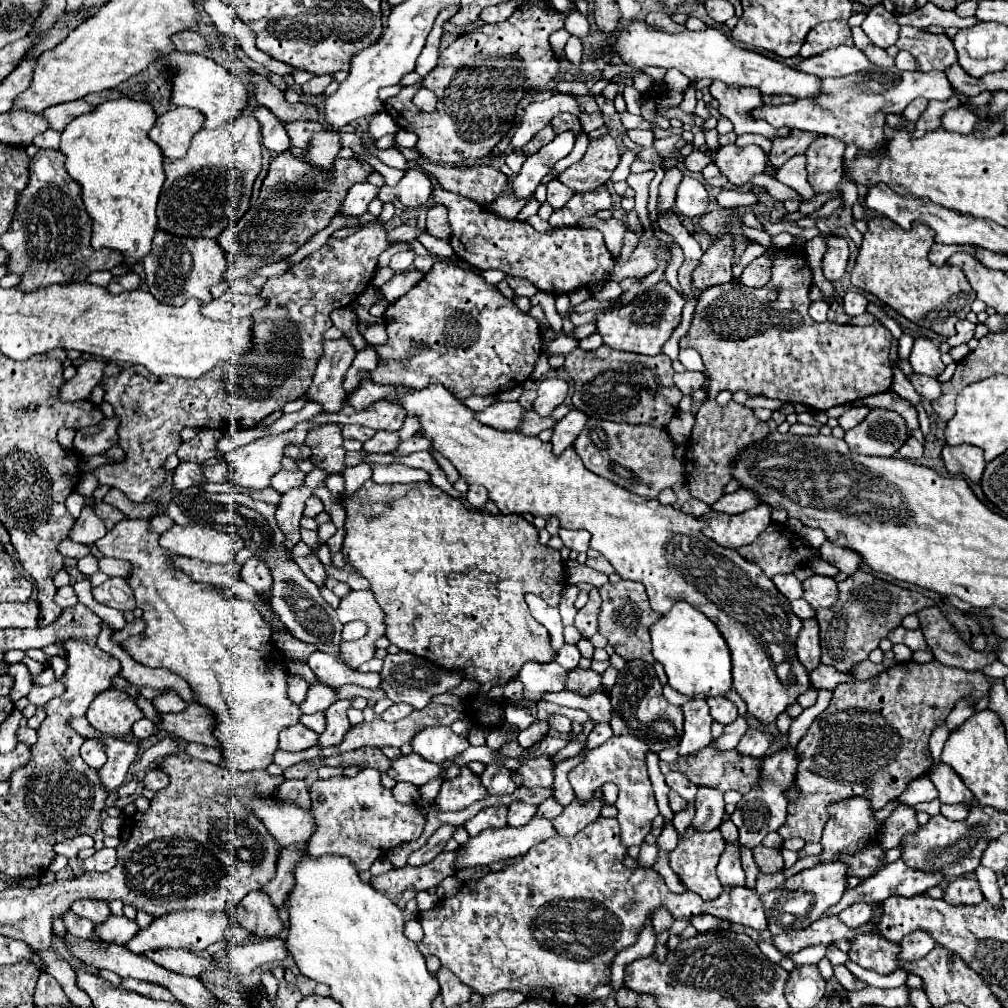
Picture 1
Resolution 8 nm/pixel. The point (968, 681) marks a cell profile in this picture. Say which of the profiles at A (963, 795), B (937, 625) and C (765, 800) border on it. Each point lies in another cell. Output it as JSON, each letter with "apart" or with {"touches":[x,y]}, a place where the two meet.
{"A":{"touches":[929,767]},"B":{"touches":[955,666]},"C":{"touches":[798,763]}}

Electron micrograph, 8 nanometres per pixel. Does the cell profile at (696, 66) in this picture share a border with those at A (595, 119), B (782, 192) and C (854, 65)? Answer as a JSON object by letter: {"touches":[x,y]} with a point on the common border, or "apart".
{"A":"apart","B":"apart","C":{"touches":[807,72]}}

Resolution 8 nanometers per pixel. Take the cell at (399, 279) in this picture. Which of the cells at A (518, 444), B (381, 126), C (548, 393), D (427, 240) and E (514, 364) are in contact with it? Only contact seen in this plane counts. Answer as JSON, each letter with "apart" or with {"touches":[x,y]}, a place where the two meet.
{"A":"apart","B":"apart","C":"apart","D":"apart","E":{"touches":[407,291]}}

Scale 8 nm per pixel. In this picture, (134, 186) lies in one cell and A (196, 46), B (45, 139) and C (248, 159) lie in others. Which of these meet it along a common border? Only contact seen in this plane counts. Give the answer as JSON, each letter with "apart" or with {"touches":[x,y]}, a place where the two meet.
{"A":"apart","B":{"touches":[60,139]},"C":{"touches":[160,192]}}

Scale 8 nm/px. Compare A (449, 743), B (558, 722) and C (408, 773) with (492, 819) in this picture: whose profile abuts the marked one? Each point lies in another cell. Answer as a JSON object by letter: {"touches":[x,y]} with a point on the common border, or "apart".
{"A":"apart","B":"apart","C":"apart"}

